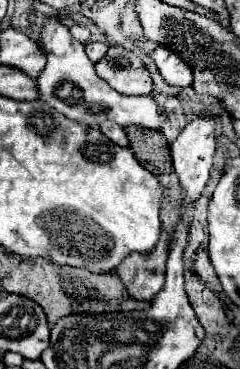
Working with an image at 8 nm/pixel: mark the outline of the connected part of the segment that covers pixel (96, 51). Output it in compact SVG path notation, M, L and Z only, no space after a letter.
M89 42L89 44L85 44L85 52L91 58L91 62L99 62L105 56L107 48L109 46L105 42Z

